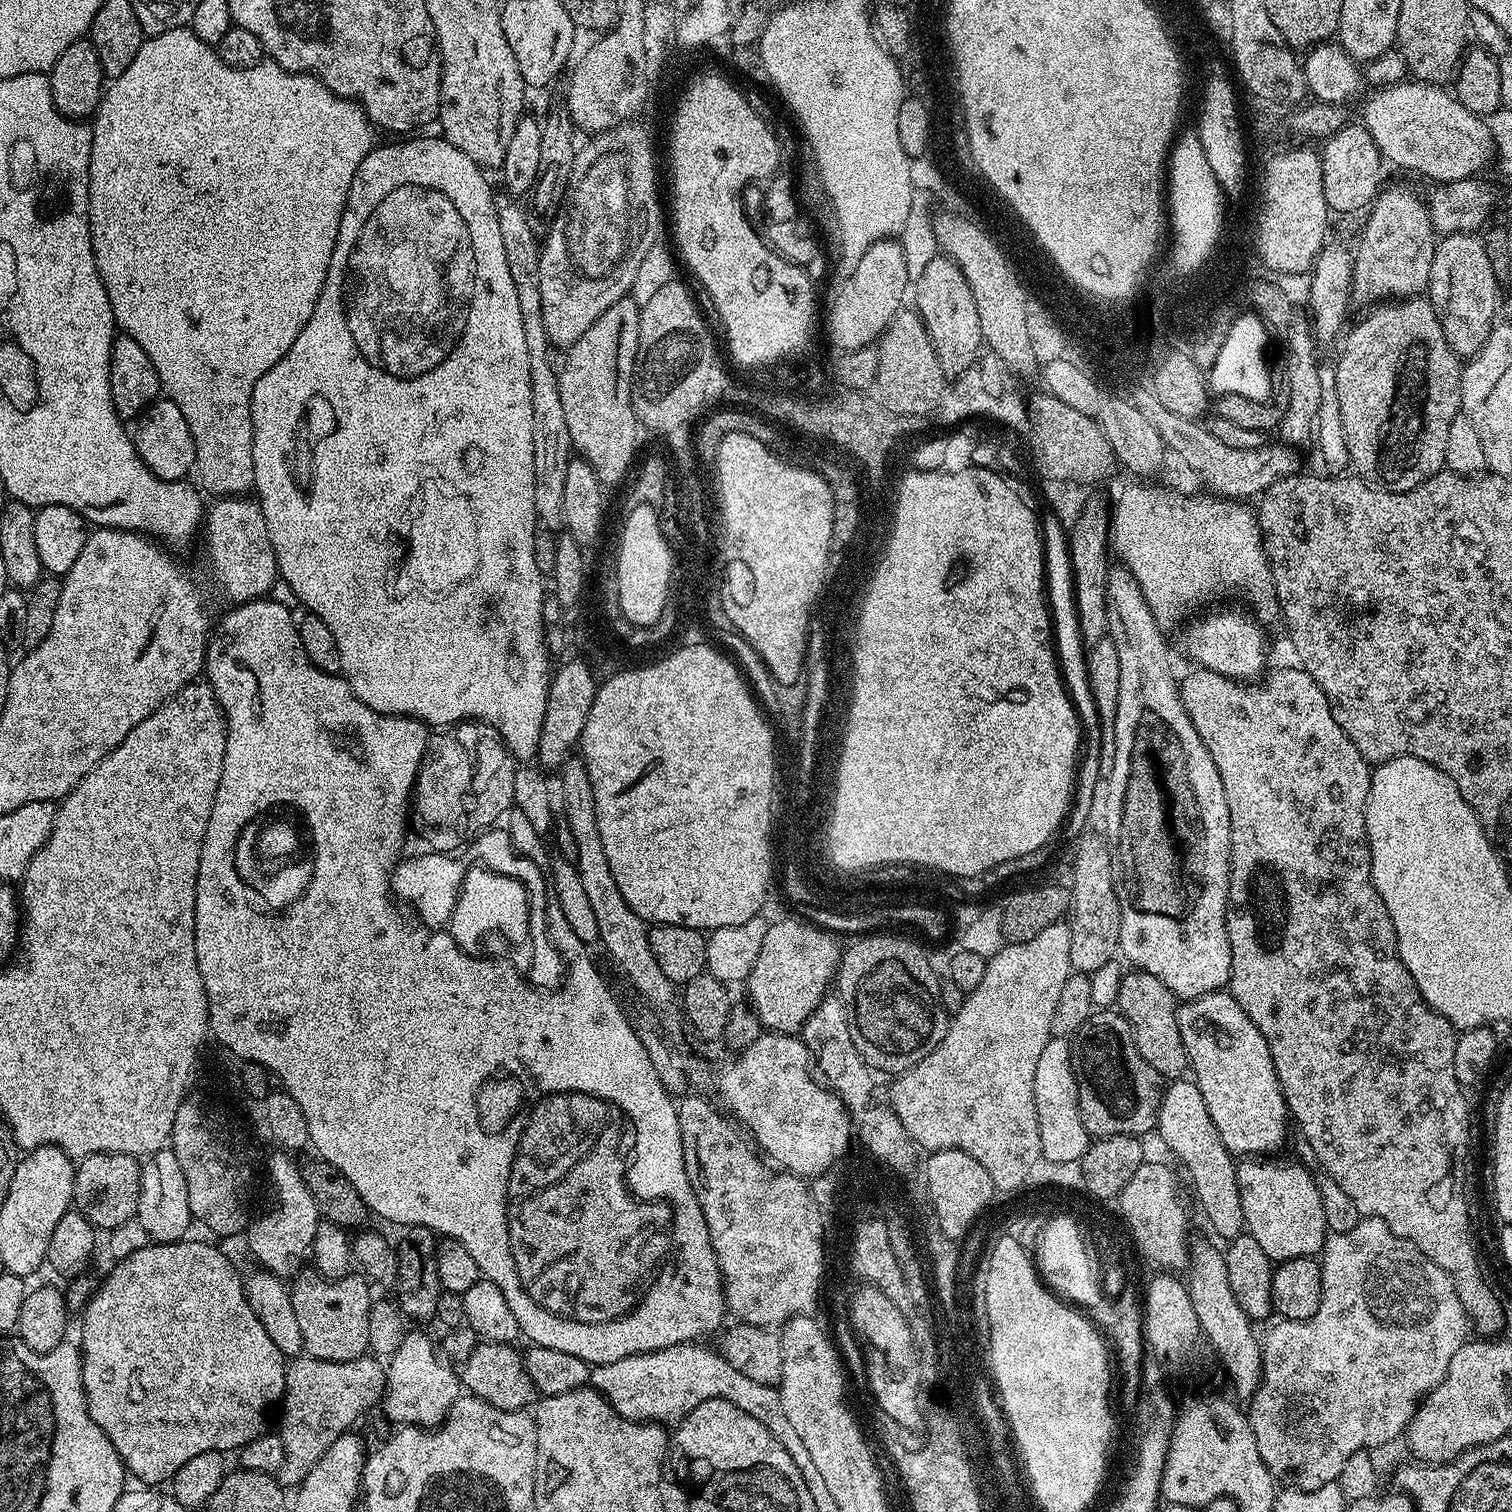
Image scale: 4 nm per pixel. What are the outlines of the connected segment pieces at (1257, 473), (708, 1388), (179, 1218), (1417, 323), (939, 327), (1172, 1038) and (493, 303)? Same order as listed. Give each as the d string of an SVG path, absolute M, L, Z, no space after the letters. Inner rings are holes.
M1153 403L1151 407L1147 409L1148 421L1164 439L1165 449L1171 455L1173 452L1208 487L1205 489L1209 493L1221 498L1256 498L1274 482L1287 476L1295 476L1301 471L1300 460L1296 457L1295 450L1287 448L1284 444L1266 442L1261 448L1254 450L1234 450L1218 442L1218 438L1214 438L1214 434L1210 434L1199 419L1191 420L1182 414L1174 414L1174 410L1166 410L1157 403Z
M700 1342L675 1344L657 1352L643 1352L626 1358L618 1358L616 1362L609 1364L595 1365L590 1372L591 1387L602 1393L610 1402L612 1409L622 1414L622 1418L655 1422L665 1426L671 1425L671 1420L687 1421L688 1415L702 1402L729 1400L731 1404L738 1405L746 1414L750 1414L757 1425L765 1424L760 1426L767 1429L774 1440L776 1435L777 1442L784 1447L784 1452L790 1459L802 1460L805 1457L806 1445L803 1444L802 1438L798 1438L794 1426L790 1426L790 1418L786 1418L786 1410L782 1410L782 1398L779 1391L773 1385L754 1382L751 1378L746 1378L746 1374L742 1374L742 1370L734 1370L734 1366L730 1366L730 1362L726 1362L726 1358L722 1358L719 1351L712 1349L711 1352L702 1345L703 1343Z
M165 1146L153 1152L140 1166L140 1197L134 1219L148 1235L149 1241L166 1244L185 1239L188 1227L194 1224L190 1210L190 1194L186 1190L186 1174L178 1166L178 1158L171 1147Z
M1393 298L1387 302L1377 303L1365 312L1368 313L1352 329L1349 327L1343 337L1343 340L1345 339L1344 349L1341 350L1340 361L1336 364L1336 404L1334 404L1334 408L1342 418L1342 430L1346 430L1346 446L1351 467L1373 486L1387 488L1390 492L1409 492L1414 486L1426 482L1434 473L1445 467L1444 451L1446 450L1447 430L1450 428L1450 422L1454 416L1461 411L1462 360L1446 342L1446 334L1442 334L1442 326L1438 322L1436 308L1427 298Z
M936 254L936 257L921 270L920 277L917 280L915 277L914 292L915 288L914 308L924 320L926 330L930 334L930 342L938 354L938 362L943 366L952 365L944 375L958 366L965 369L966 356L975 355L981 347L978 311L965 269L955 259Z
M1128 970L1120 980L1120 989L1116 992L1116 1000L1120 1015L1130 1022L1134 1042L1138 1046L1138 1054L1158 1070L1158 1074L1165 1078L1180 1078L1189 1071L1190 1065L1186 1046L1182 1042L1182 1034L1178 1030L1176 1010L1177 997L1172 995L1164 983L1154 974L1146 974L1139 970Z
M424 136L421 140L408 138L405 144L384 144L373 147L370 154L358 166L354 174L354 182L350 186L348 201L340 219L338 238L334 246L332 261L328 267L328 279L322 288L322 294L316 303L314 314L306 322L306 326L294 340L286 357L285 366L271 368L262 374L252 388L252 457L254 458L254 492L262 510L262 518L266 520L266 534L270 534L270 546L274 546L274 558L279 579L284 580L294 590L297 601L305 604L307 611L313 616L322 618L334 634L334 642L338 642L338 658L340 672L346 683L355 685L361 700L369 703L378 714L383 716L409 716L429 726L451 726L461 722L479 722L494 726L494 730L504 728L508 720L528 720L532 716L532 708L546 708L548 701L548 685L550 683L550 668L548 672L548 656L550 649L546 643L546 627L543 620L543 606L546 599L544 593L545 577L538 570L534 560L534 532L537 523L536 507L534 506L534 406L530 402L530 358L526 350L526 333L522 330L522 309L518 307L518 293L514 290L514 281L510 278L510 269L506 262L506 249L500 245L502 230L498 230L498 214L496 213L496 196L488 185L485 169L478 167L462 150L458 150L448 140L432 136ZM311 392L324 392L336 404L336 412L340 412L340 433L332 436L329 444L324 444L320 451L320 460L316 460L316 480L310 494L301 494L292 485L292 476L286 476L286 462L290 451L290 426L300 417L302 402L298 397Z

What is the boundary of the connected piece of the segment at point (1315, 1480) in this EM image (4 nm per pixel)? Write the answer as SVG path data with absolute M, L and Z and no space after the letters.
M1360 1218L1357 1221L1353 1228L1348 1228L1345 1232L1333 1231L1324 1241L1324 1251L1320 1260L1322 1302L1316 1313L1305 1320L1281 1319L1280 1324L1274 1325L1269 1330L1268 1337L1266 1335L1263 1337L1262 1378L1258 1390L1246 1408L1248 1424L1252 1428L1254 1442L1258 1442L1258 1454L1264 1465L1271 1470L1272 1475L1281 1485L1301 1488L1307 1492L1318 1490L1318 1486L1337 1483L1342 1474L1342 1466L1346 1466L1346 1458L1350 1458L1350 1454L1380 1448L1383 1444L1398 1439L1399 1436L1401 1439L1405 1435L1409 1422L1414 1418L1417 1408L1420 1407L1420 1401L1440 1385L1450 1366L1450 1358L1454 1358L1454 1353L1466 1343L1470 1336L1468 1333L1470 1321L1458 1298L1458 1290L1450 1274L1442 1270L1442 1266L1430 1262L1430 1258L1426 1258L1426 1254L1422 1254L1422 1250L1418 1250L1414 1242L1406 1238L1398 1238L1398 1234L1394 1234L1390 1226L1386 1226L1386 1222L1371 1218Z

